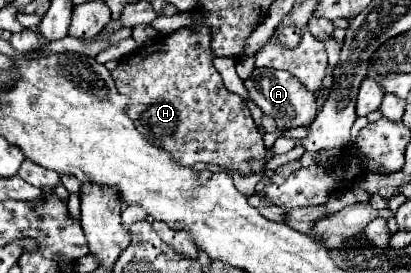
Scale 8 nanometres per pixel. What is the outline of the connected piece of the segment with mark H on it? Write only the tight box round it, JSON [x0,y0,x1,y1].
[111,28,267,176]

